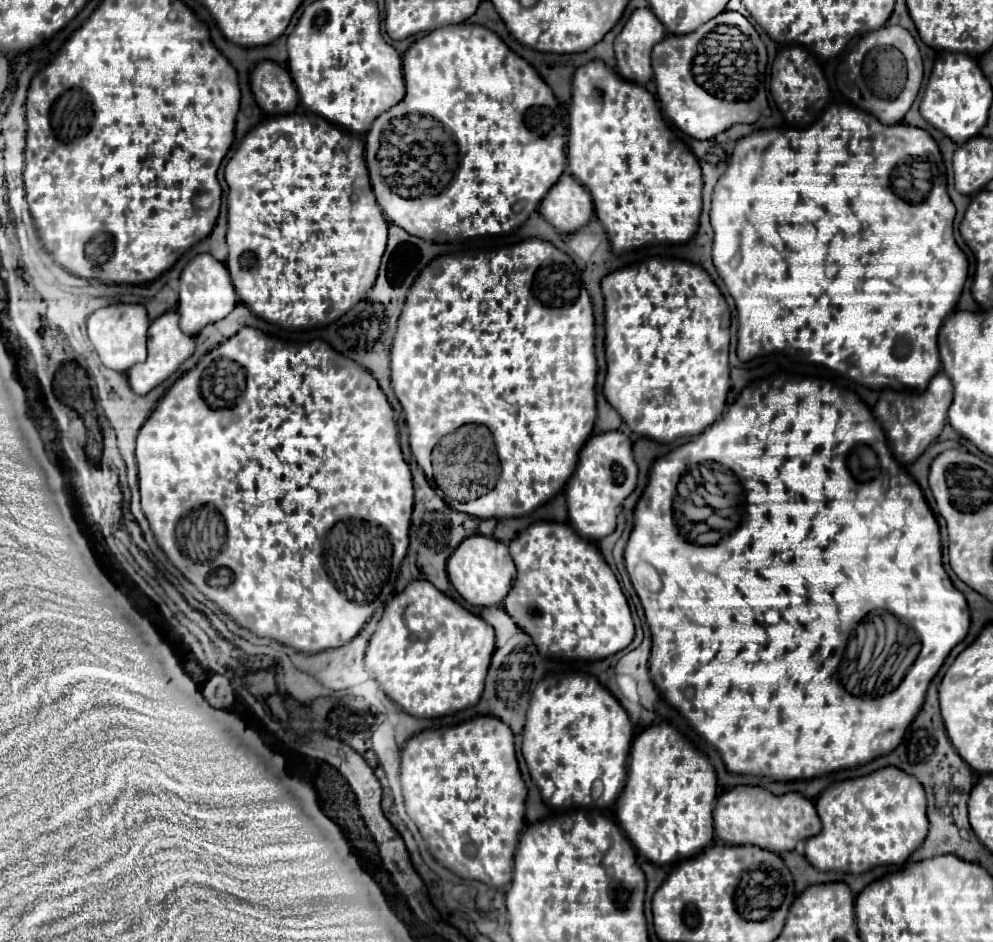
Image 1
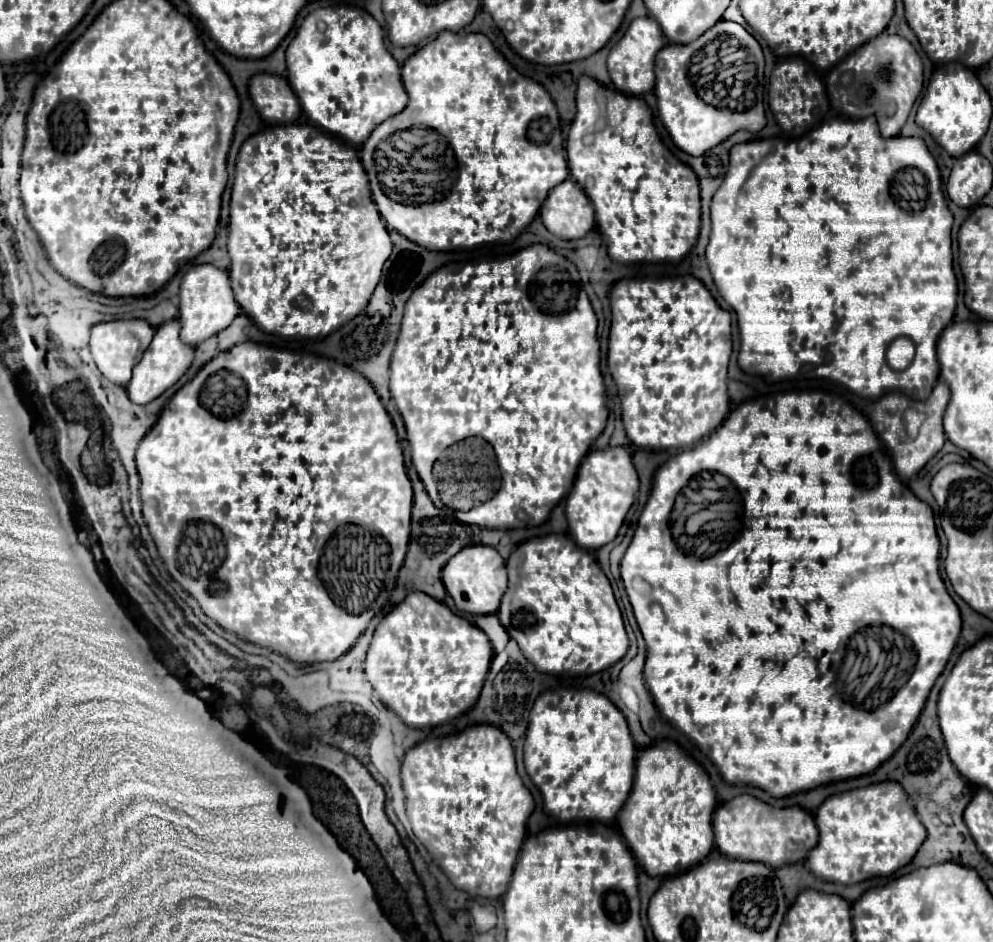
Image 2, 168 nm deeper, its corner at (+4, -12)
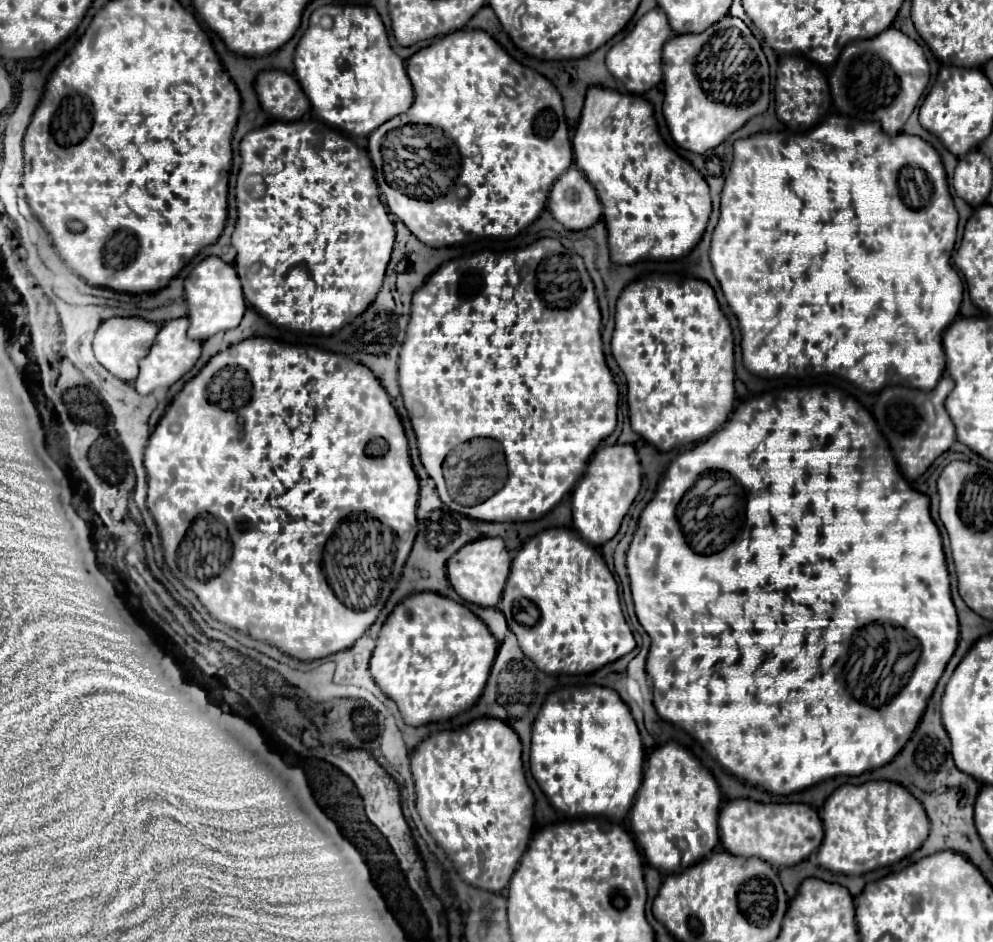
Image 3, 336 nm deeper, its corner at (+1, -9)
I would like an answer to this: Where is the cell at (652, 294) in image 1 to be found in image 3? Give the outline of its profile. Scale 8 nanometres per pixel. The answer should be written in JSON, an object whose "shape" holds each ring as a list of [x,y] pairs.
{"shape":[[[684,277],[682,280],[642,278],[642,280],[630,282],[622,290],[618,304],[616,304],[616,328],[614,328],[614,336],[612,336],[612,356],[616,358],[620,370],[626,376],[626,382],[628,382],[628,410],[630,410],[632,430],[662,452],[668,452],[680,444],[692,444],[692,442],[700,442],[700,440],[708,438],[728,420],[728,414],[734,408],[734,336],[732,336],[732,328],[730,328],[728,318],[720,310],[720,304],[714,296],[712,286],[700,278]]]}

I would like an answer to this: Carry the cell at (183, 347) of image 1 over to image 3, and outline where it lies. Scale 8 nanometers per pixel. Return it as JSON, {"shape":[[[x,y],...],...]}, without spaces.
{"shape":[[[174,318],[170,322],[164,322],[148,356],[140,360],[140,374],[134,382],[134,388],[138,394],[150,394],[156,388],[170,388],[174,382],[178,382],[198,360],[200,356],[200,342],[190,340],[186,336],[188,330],[188,318]]]}

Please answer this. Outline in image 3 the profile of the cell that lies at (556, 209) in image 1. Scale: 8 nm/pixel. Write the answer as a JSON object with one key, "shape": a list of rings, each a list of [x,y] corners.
{"shape":[[[570,166],[552,186],[548,210],[566,230],[586,230],[602,216],[602,206],[592,184],[576,166]]]}

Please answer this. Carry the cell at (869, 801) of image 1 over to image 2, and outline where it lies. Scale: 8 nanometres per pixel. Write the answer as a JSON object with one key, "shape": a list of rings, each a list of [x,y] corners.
{"shape":[[[883,781],[827,797],[817,811],[815,823],[819,827],[819,843],[807,857],[809,869],[825,881],[843,885],[895,873],[915,857],[927,837],[915,807],[895,781]]]}

